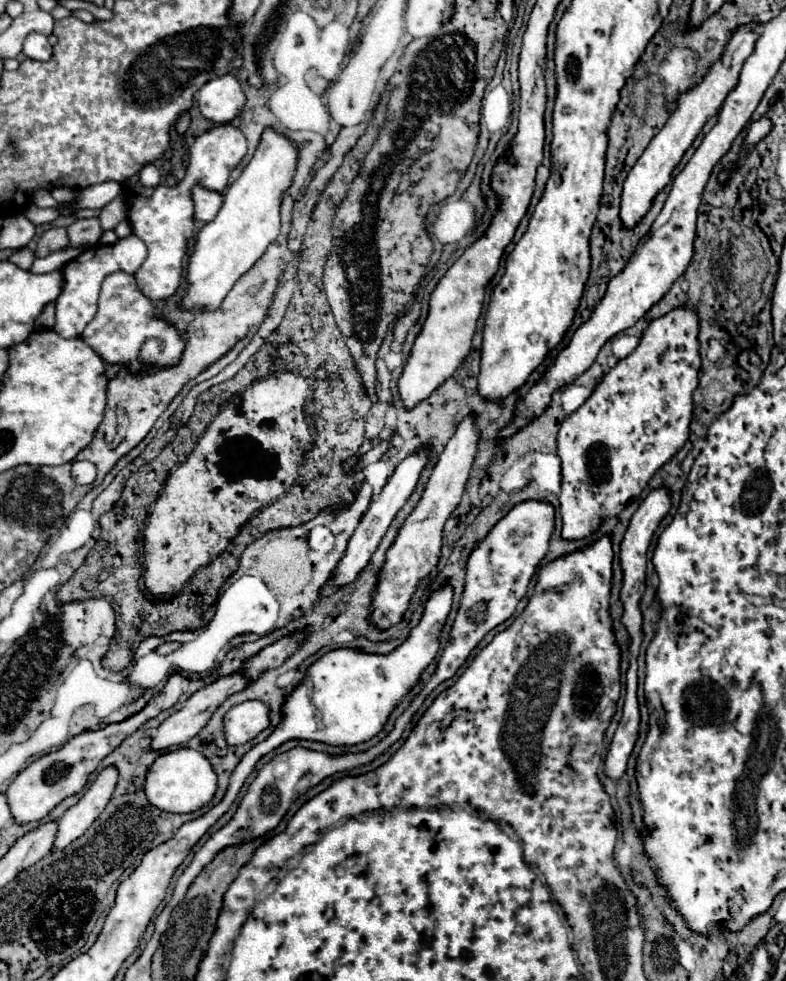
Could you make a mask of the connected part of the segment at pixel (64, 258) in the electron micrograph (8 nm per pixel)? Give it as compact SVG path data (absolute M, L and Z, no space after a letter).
M82 245L82 247L78 247L78 249L68 249L68 251L56 251L56 253L48 255L48 257L42 257L42 259L36 257L30 271L32 271L32 273L48 273L48 271L54 271L54 269L58 269L60 265L72 261L72 259L74 259L76 255L80 255L84 249L86 249L86 245Z

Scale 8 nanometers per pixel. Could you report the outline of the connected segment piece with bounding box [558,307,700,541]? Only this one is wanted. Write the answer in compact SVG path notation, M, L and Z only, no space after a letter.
M674 309L670 313L666 313L664 317L658 317L650 323L650 327L644 331L638 347L634 353L630 353L626 359L618 361L616 367L602 377L602 381L598 383L598 387L594 389L594 393L590 395L590 399L576 409L576 413L568 415L560 429L558 429L558 455L560 455L560 461L562 461L562 493L560 493L560 515L562 515L562 521L564 521L564 527L562 527L562 539L566 541L576 541L576 539L586 539L590 537L592 533L596 533L600 529L600 525L610 519L610 517L616 517L630 501L638 499L640 493L644 491L644 487L648 485L648 481L652 479L652 475L664 465L668 463L682 447L684 443L688 441L688 435L690 435L690 419L692 419L692 393L698 385L698 369L700 369L700 353L698 353L698 317L692 309Z

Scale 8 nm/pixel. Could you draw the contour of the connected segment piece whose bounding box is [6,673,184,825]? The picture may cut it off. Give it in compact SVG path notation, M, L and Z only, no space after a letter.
M174 673L168 679L166 687L158 695L154 695L140 713L132 715L130 719L126 719L122 723L106 725L100 731L86 731L82 735L76 735L62 749L58 749L54 753L48 753L48 755L42 755L40 759L32 761L24 771L20 771L20 775L10 783L10 787L6 791L8 807L12 811L12 819L16 821L16 825L28 825L32 821L40 821L58 803L62 803L66 797L72 797L72 795L80 793L84 789L84 785L88 783L90 775L98 769L100 761L106 755L110 755L128 735L132 735L132 731L136 731L148 719L156 717L160 711L170 709L180 699L180 695L182 695L182 681L184 681L184 677L178 675L178 673Z

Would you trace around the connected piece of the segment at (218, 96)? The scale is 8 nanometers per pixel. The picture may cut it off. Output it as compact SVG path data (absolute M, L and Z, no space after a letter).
M228 73L208 81L196 95L202 115L214 123L230 123L244 107L246 95L240 81Z

